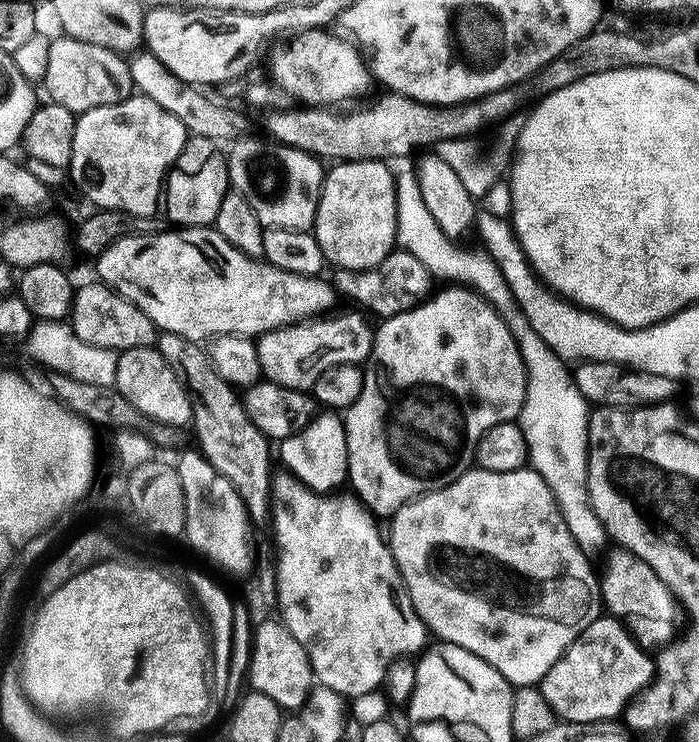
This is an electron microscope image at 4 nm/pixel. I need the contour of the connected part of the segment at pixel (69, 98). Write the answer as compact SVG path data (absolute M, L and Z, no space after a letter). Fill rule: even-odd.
M63 34L57 37L52 40L50 59L42 81L51 103L61 104L66 106L66 110L79 114L98 106L117 104L133 95L128 60L121 53L102 46L90 46L90 42L78 42Z

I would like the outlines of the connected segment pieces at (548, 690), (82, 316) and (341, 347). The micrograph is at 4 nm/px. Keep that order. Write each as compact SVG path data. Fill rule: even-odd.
M601 614L594 622L590 622L590 626L586 626L584 633L565 650L562 658L558 658L554 666L550 666L538 687L561 721L570 724L593 724L599 720L616 720L630 701L648 686L654 675L653 657L647 656L643 651L647 652L619 619Z
M103 282L96 284L84 284L75 289L72 297L72 311L70 323L74 334L82 338L82 342L90 342L90 346L102 346L114 350L117 354L131 348L151 348L155 345L158 329L152 323L152 319L134 302L130 302L125 296L117 294L113 288Z
M331 316L289 324L286 328L276 328L259 337L256 349L263 379L283 388L311 390L320 375L330 370L330 366L363 365L372 352L373 325L368 325L360 316Z

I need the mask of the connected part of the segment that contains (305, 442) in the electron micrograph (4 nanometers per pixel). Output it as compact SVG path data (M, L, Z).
M320 410L313 415L312 421L300 432L279 441L283 467L293 472L308 488L325 494L331 493L340 483L348 480L348 447L344 421L335 411Z

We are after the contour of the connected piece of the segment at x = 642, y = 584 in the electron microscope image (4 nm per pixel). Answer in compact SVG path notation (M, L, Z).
M616 546L613 549L604 560L604 572L602 568L598 576L603 607L621 621L632 620L631 627L641 645L666 644L673 635L672 622L675 612L678 612L672 591L662 582L662 578L658 578L658 574L654 574L654 570L650 570L650 566L646 566L646 562L642 562L642 558L627 548Z

